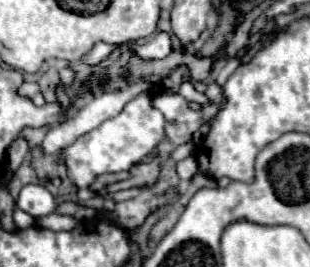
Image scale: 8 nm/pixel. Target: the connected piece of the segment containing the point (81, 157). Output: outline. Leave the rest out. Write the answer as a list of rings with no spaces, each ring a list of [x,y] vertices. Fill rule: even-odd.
[[[143,93],[131,103],[127,103],[117,117],[107,119],[97,129],[81,135],[71,147],[63,149],[61,159],[69,169],[71,181],[77,187],[89,187],[97,175],[127,171],[131,169],[131,165],[151,155],[157,143],[163,139],[163,135],[165,135],[165,117],[151,107],[151,93]]]

